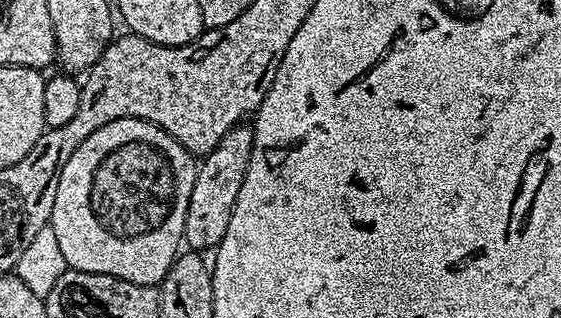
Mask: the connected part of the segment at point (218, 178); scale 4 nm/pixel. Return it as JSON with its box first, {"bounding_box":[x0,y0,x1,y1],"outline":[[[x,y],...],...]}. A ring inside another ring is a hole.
{"bounding_box":[183,125,252,253],"outline":[[[238,125],[223,133],[223,141],[219,141],[219,145],[215,145],[215,149],[211,149],[211,153],[200,160],[195,185],[191,189],[191,201],[187,205],[183,240],[186,248],[198,253],[212,252],[223,241],[223,233],[227,233],[239,189],[243,189],[243,177],[247,177],[252,148],[252,126]]]}

